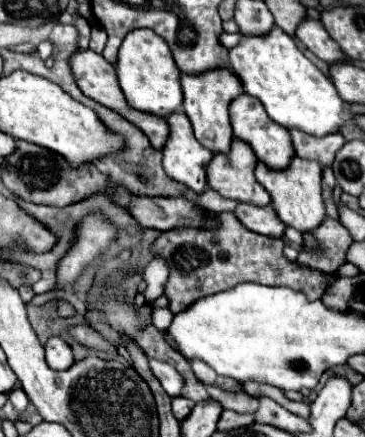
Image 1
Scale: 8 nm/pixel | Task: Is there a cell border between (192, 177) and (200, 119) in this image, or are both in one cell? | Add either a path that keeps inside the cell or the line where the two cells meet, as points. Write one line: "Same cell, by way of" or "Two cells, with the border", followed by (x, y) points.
Two cells, with the border (182, 110), (187, 114), (191, 122), (197, 141), (207, 147), (207, 149), (210, 149), (214, 154)

